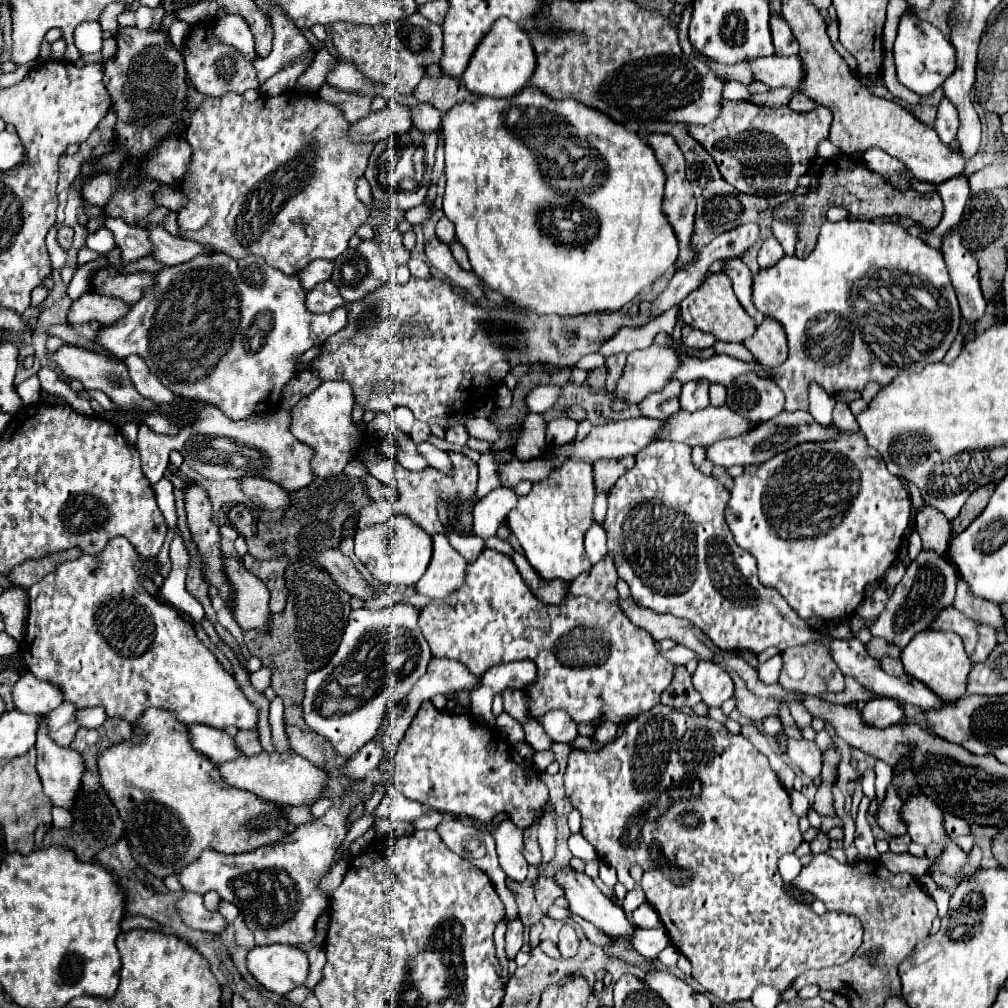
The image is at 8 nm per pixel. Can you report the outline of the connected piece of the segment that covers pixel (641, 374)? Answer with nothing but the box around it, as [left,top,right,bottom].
[612,345,680,405]

